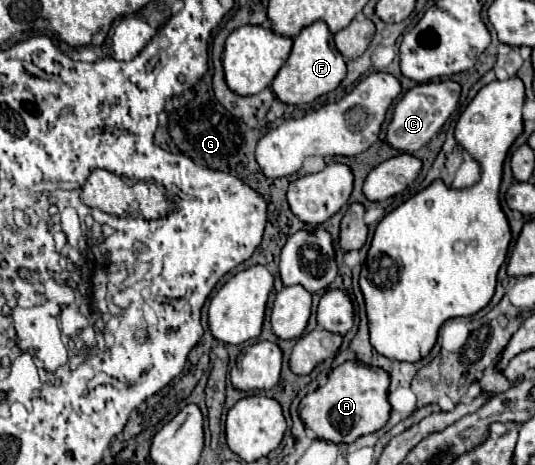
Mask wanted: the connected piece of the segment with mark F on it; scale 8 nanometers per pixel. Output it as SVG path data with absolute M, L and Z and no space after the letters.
M313 22L311 26L305 26L299 36L295 36L293 50L285 62L285 66L275 76L271 88L285 104L307 104L319 98L321 94L327 94L335 90L341 80L347 74L347 64L343 54L339 54L333 34L327 30L325 22Z

